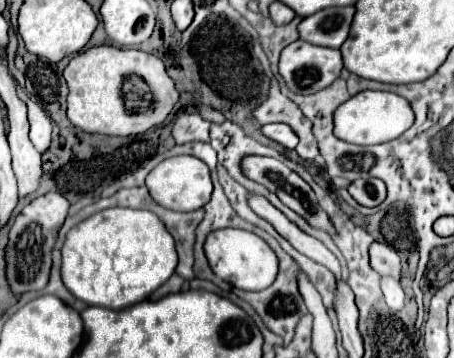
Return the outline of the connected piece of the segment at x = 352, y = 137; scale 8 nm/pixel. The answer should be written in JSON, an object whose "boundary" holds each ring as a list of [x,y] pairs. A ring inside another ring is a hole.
{"boundary":[[[361,91],[335,109],[333,133],[347,143],[377,145],[383,141],[397,139],[401,133],[405,133],[413,125],[413,119],[415,117],[413,117],[413,111],[411,111],[407,99],[403,99],[395,93],[389,93],[389,91]]]}

